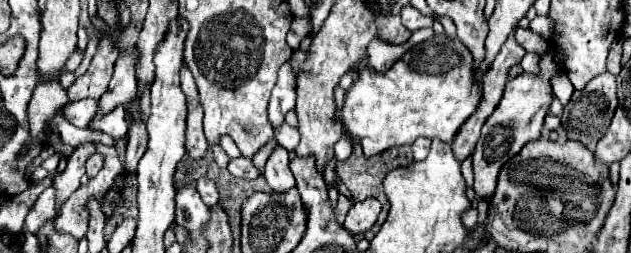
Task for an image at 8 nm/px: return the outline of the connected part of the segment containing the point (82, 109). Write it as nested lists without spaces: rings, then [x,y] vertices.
[[[87,98],[87,100],[79,100],[79,102],[69,102],[65,104],[65,118],[75,124],[77,128],[87,128],[89,126],[89,120],[95,118],[97,114],[97,106],[99,106],[99,100],[95,98]]]

